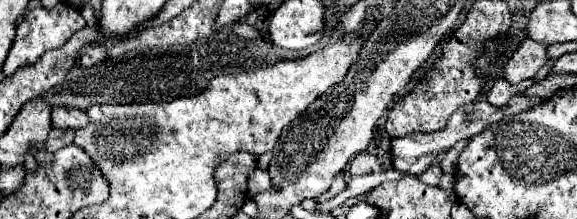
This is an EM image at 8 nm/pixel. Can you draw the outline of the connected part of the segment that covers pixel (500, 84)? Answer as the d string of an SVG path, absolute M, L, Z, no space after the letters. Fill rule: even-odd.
M497 78L495 84L491 86L491 90L487 92L487 100L495 106L503 106L511 96L515 96L517 92L526 90L529 86L533 85L534 79L527 79L517 84L517 86L509 86L503 78Z

